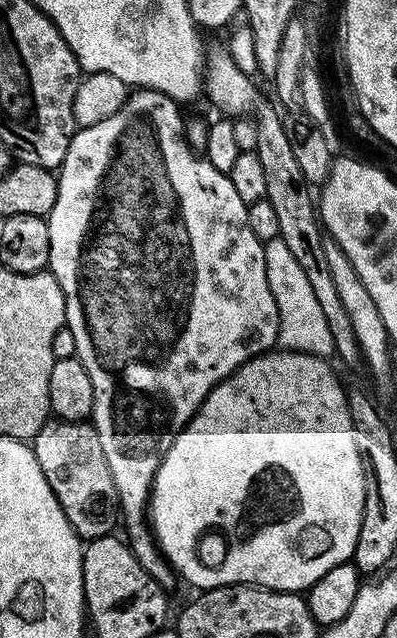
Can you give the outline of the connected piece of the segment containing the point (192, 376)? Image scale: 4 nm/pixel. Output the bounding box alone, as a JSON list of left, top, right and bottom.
[48,88,278,591]

